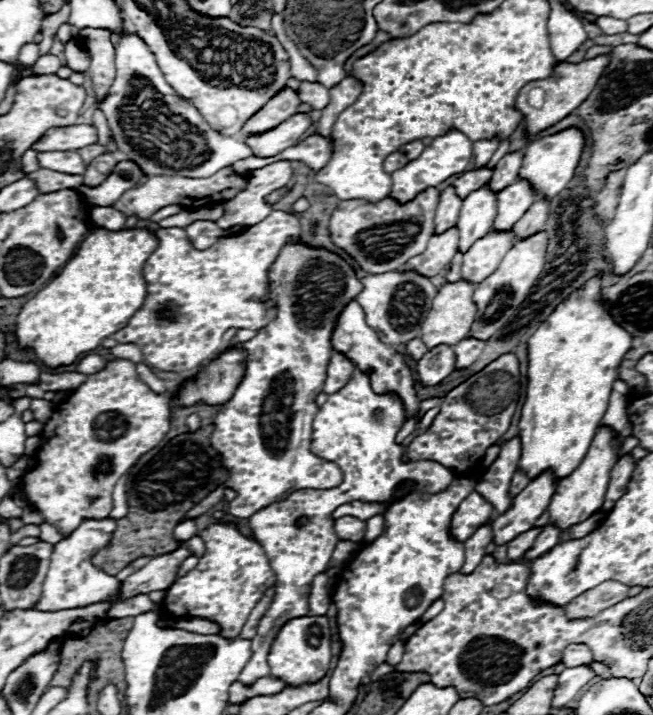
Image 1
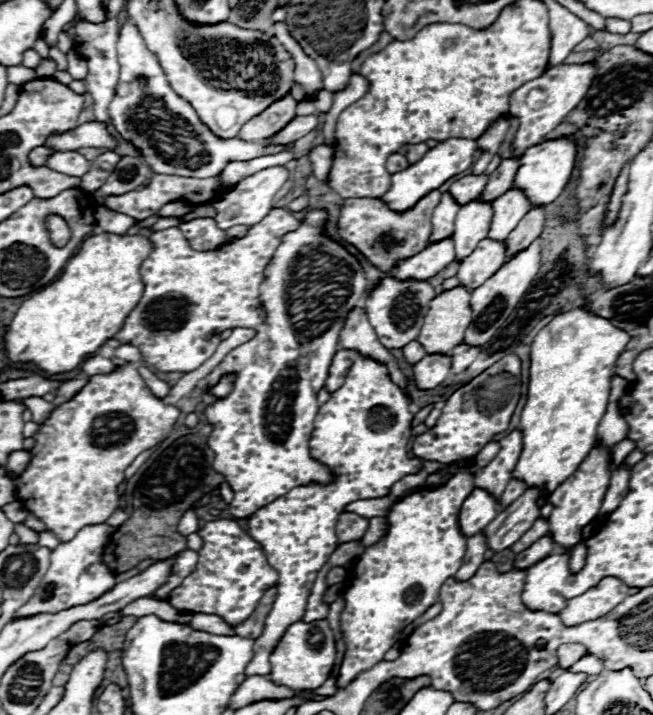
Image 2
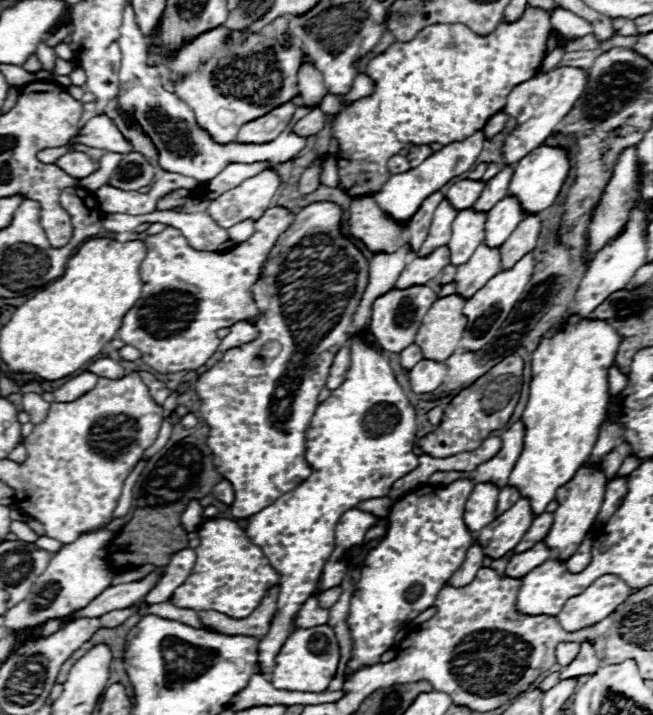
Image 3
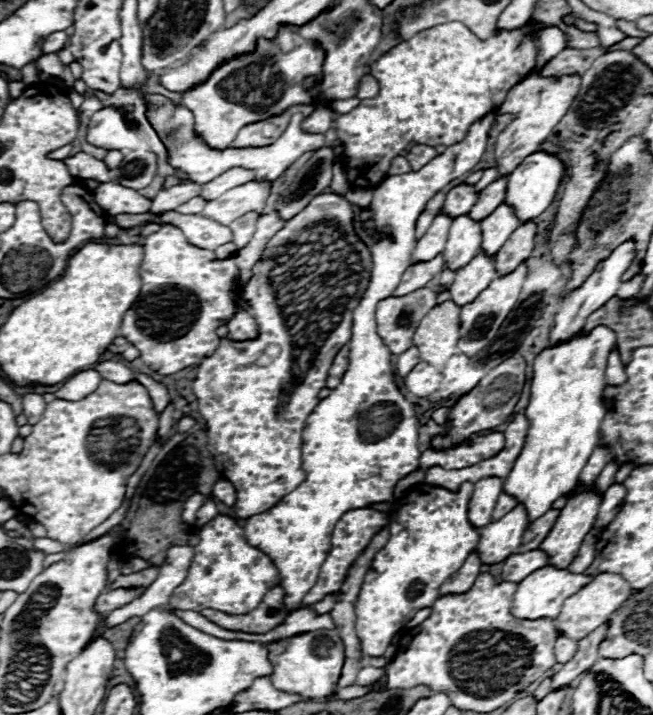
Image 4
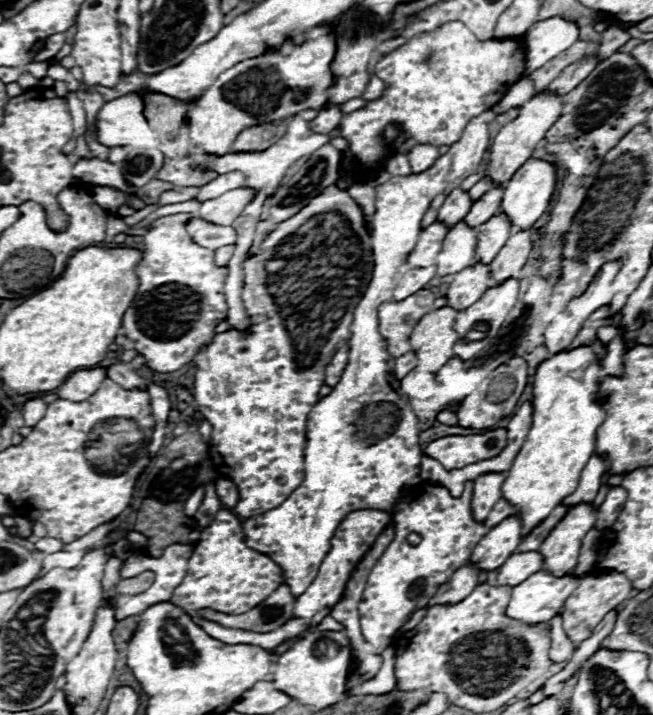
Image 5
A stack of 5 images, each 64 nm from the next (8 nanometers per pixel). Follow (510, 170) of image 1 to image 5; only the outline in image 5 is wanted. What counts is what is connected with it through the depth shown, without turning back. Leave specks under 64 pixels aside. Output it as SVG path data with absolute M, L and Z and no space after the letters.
M490 188L482 198L478 198L474 202L474 206L470 208L470 214L466 214L464 222L470 226L470 228L476 228L480 226L482 222L488 222L494 214L498 214L500 210L500 202L502 202L502 194L504 194L504 188Z

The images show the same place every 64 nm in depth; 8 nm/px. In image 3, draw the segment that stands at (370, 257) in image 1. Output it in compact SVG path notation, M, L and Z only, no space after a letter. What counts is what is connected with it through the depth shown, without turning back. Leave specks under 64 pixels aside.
M434 192L430 198L426 198L426 202L422 202L420 210L412 216L412 220L406 224L406 226L398 226L392 218L388 218L380 208L378 204L372 200L372 198L364 198L364 200L352 200L350 202L350 208L348 208L348 226L350 226L350 234L354 238L360 238L372 252L376 250L384 250L384 252L394 252L396 248L400 248L402 244L410 242L412 244L412 250L416 252L422 242L426 240L428 236L428 228L430 228L430 222L432 222L432 216L434 216L434 210L438 208L438 204L444 200L444 194L442 192Z

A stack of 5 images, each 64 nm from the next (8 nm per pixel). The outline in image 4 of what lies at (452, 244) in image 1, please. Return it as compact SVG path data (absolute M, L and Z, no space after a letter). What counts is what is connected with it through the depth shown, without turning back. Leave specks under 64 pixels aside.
M438 254L438 256L436 256L434 260L430 260L430 262L412 264L412 266L404 272L398 288L394 290L394 296L410 294L410 292L414 292L414 290L418 290L418 288L424 288L440 270L442 270L442 254Z

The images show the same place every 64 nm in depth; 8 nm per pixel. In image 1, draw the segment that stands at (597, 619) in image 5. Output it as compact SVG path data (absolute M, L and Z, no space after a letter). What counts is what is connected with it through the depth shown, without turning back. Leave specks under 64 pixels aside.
M610 580L610 582L598 584L596 588L588 590L586 594L580 594L572 602L568 602L564 606L564 612L570 620L592 618L594 614L600 614L602 610L622 602L624 598L628 598L628 586L624 586L622 582Z

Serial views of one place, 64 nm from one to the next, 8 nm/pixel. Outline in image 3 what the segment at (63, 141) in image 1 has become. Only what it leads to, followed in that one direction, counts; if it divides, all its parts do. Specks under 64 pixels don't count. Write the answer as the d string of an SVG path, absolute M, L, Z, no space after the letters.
M106 114L90 118L86 126L80 130L80 136L72 138L72 142L80 142L92 148L102 148L102 150L120 152L120 154L126 154L132 150L132 144L122 136L122 132L116 128L112 118L108 118Z

